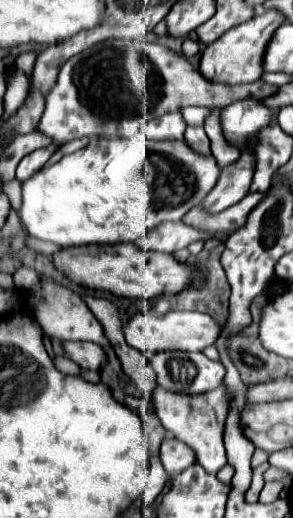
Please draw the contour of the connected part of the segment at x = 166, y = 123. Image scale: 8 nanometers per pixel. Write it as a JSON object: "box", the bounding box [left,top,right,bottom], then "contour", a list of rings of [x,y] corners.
{"box":[155,112,185,140],"contour":[[[175,112],[175,114],[165,114],[161,118],[155,120],[157,124],[157,138],[159,140],[167,140],[167,138],[177,138],[177,136],[183,136],[185,132],[185,120],[181,116],[181,112]]]}

